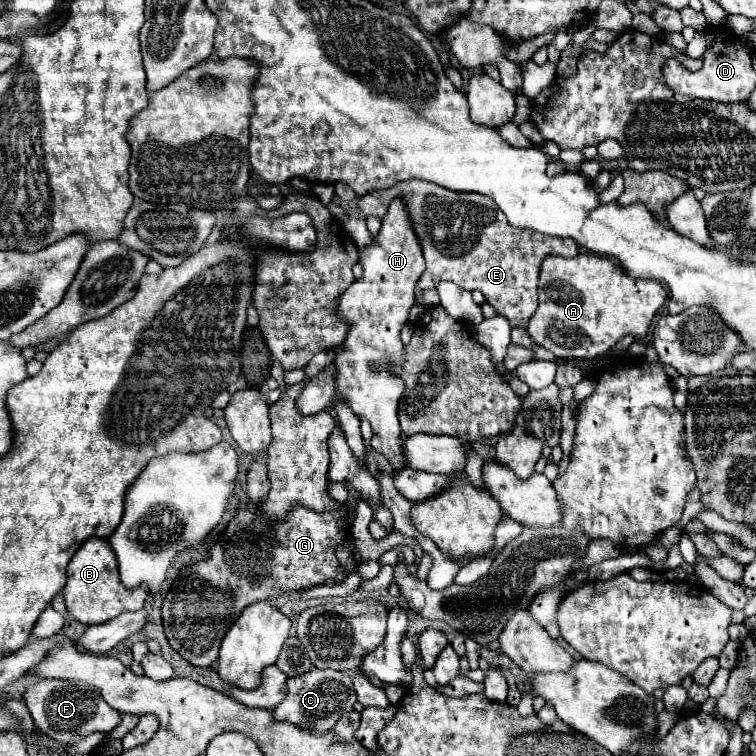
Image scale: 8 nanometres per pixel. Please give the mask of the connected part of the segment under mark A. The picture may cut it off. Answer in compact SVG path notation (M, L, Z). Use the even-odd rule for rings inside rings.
M577 254L573 258L547 256L541 262L537 294L539 294L539 308L531 316L527 332L535 344L543 346L545 350L553 352L559 358L569 358L569 360L597 358L605 354L609 348L613 348L627 334L633 334L639 340L645 338L655 312L667 300L667 290L661 282L631 278L623 274L623 270L613 260L595 254Z

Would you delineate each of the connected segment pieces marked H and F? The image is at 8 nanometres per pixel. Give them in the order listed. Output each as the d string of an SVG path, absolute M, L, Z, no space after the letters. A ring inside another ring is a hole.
M395 198L389 204L387 214L381 218L379 234L369 246L359 250L359 264L363 266L363 276L339 298L339 316L351 322L351 328L345 338L347 350L335 356L337 394L347 398L355 416L371 422L371 446L391 462L393 472L401 472L401 468L405 468L405 456L401 454L403 434L397 420L397 404L405 384L389 372L389 364L399 364L403 360L405 346L399 332L409 318L411 306L415 304L415 284L425 270L421 244L413 232L409 210L403 200ZM371 360L381 362L379 372L371 372Z
M39 680L25 690L23 698L33 716L35 726L43 734L49 734L49 738L53 738L55 742L61 742L65 746L75 744L93 732L109 734L121 722L121 714L117 710L113 710L101 698L101 694L97 694L97 690L93 690L93 686L81 686L81 682Z

